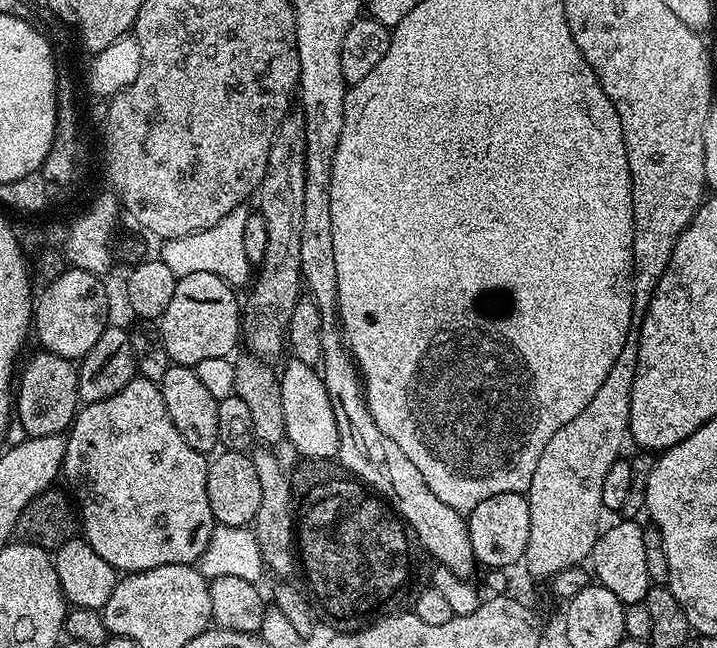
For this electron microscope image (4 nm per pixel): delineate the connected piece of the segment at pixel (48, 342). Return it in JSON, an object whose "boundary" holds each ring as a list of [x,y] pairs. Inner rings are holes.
{"boundary":[[[69,267],[54,282],[50,282],[43,289],[44,292],[34,300],[34,336],[40,339],[39,347],[46,352],[53,352],[62,358],[79,362],[91,350],[94,342],[102,338],[106,327],[104,319],[108,316],[108,296],[100,285],[101,277],[94,272],[87,272],[81,268]]]}

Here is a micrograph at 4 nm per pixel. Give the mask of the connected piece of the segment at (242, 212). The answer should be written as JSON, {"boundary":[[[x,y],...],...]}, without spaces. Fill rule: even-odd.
{"boundary":[[[241,206],[222,218],[214,227],[195,232],[194,235],[163,241],[159,245],[161,248],[158,258],[164,261],[178,278],[186,274],[214,273],[233,286],[241,286],[244,282],[246,284],[252,276],[252,263],[244,249],[244,229],[249,213],[247,207]]]}

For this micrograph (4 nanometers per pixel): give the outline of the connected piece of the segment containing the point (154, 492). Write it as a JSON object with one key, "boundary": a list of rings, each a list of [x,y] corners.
{"boundary":[[[137,378],[122,386],[118,394],[110,394],[102,402],[84,404],[77,411],[66,433],[62,476],[68,479],[67,487],[78,509],[83,539],[117,573],[127,574],[154,570],[158,566],[197,563],[217,526],[210,510],[210,494],[206,494],[208,465],[205,453],[190,446],[171,421],[161,385],[154,380]]]}

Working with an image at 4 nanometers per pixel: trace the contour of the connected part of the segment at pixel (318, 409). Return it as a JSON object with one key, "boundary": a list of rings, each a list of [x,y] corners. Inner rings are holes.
{"boundary":[[[289,359],[284,372],[279,373],[282,386],[282,410],[286,417],[286,438],[297,447],[301,457],[331,461],[339,453],[338,422],[326,394],[324,377],[313,365]]]}

